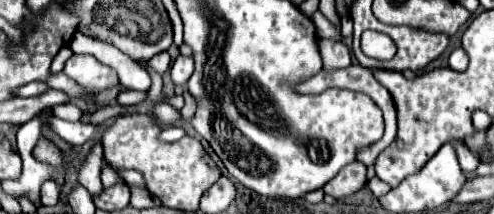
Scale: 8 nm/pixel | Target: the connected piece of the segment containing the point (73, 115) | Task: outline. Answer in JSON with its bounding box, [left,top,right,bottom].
[53,101,83,121]

